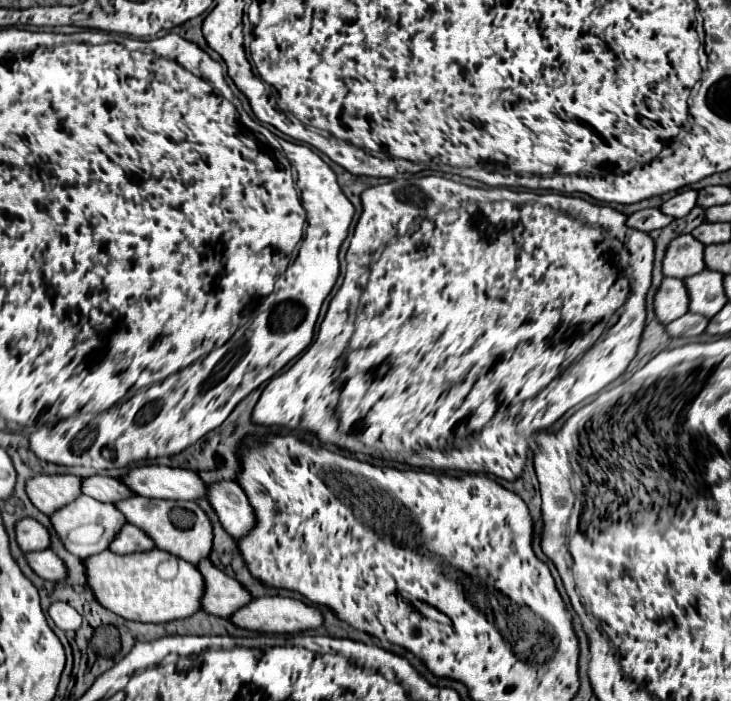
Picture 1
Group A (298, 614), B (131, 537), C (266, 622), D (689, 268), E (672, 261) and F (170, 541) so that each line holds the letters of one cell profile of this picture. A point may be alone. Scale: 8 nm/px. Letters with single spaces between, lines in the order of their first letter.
A C
B
D E
F

